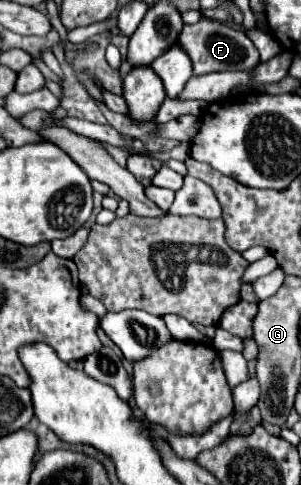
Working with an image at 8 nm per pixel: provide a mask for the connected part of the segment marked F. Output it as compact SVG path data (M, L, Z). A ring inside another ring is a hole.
M205 19L195 25L185 25L177 43L191 57L193 75L205 75L213 71L243 71L259 63L259 51L255 49L255 45L245 33L223 27L221 23L205 21Z

